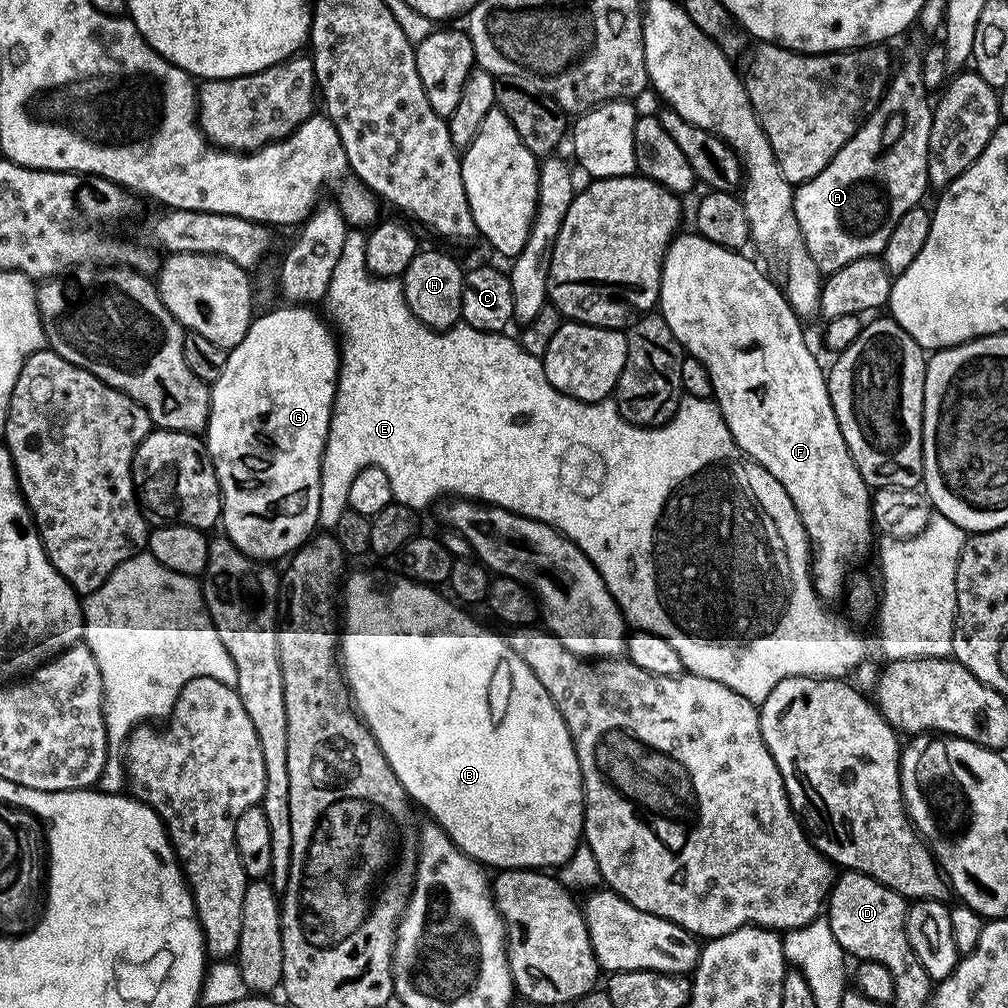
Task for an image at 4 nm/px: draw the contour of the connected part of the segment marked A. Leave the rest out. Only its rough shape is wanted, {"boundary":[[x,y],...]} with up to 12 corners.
{"boundary":[[921,53],[792,193],[821,273],[880,256],[929,191]]}

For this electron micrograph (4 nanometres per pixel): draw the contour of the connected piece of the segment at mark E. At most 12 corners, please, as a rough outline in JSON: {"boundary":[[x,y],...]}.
{"boundary":[[342,242],[321,529],[354,474],[576,544],[760,705],[867,638],[715,399],[631,424],[427,328]]}

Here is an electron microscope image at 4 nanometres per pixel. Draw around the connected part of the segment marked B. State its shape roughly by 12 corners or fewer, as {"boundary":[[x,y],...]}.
{"boundary":[[350,572],[338,659],[413,805],[559,869],[584,783],[546,686],[443,591]]}

